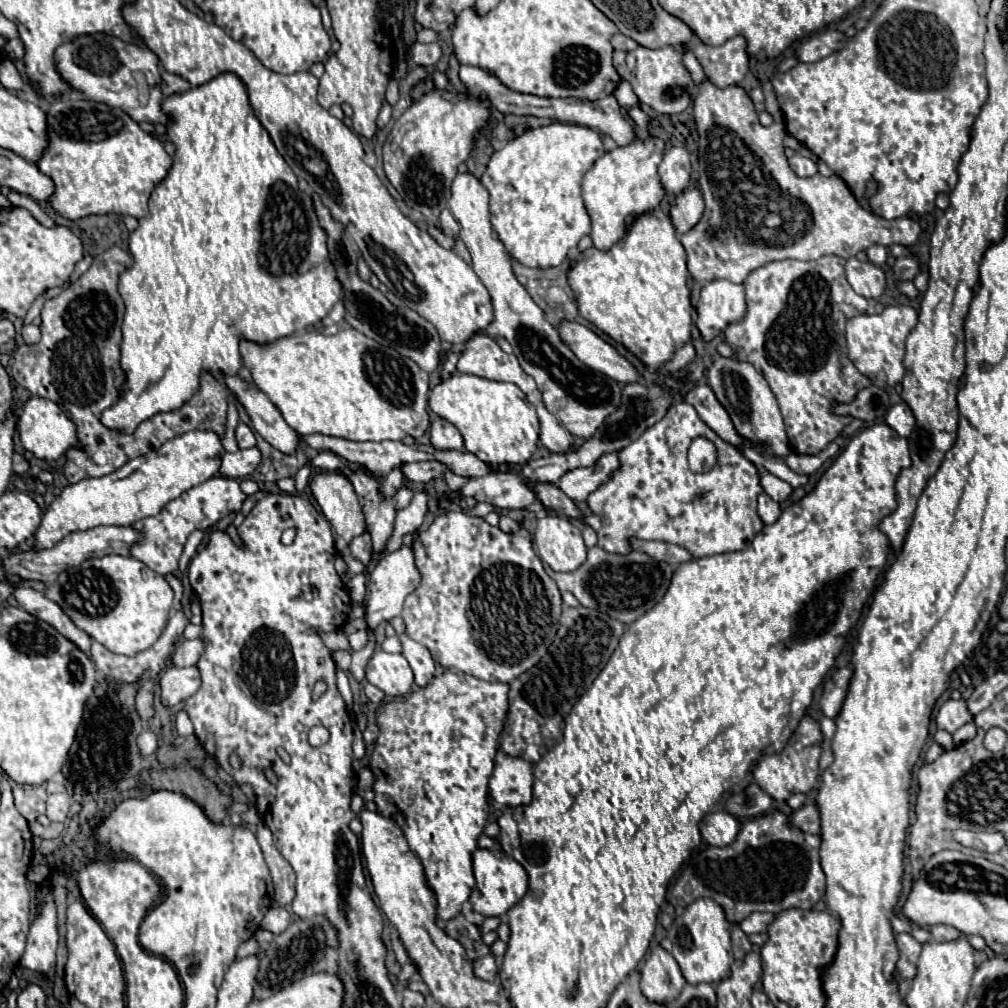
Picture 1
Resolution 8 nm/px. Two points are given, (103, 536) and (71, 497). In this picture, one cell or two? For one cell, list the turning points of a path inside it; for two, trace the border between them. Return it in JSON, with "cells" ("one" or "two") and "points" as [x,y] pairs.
{"cells":"two","points":[[30,546],[34,550],[42,551],[43,549],[52,549],[71,533],[88,531],[93,529],[93,527],[100,526],[133,526]]}

